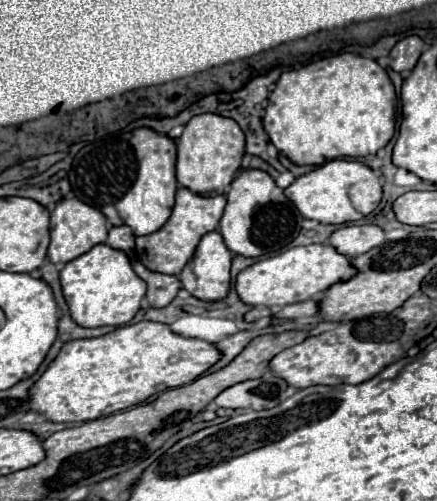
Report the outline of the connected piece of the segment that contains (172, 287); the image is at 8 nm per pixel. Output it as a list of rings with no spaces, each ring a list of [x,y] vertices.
[[[133,261],[133,271],[147,283],[147,301],[155,309],[167,307],[177,297],[177,291],[181,289],[181,283],[177,277],[151,273],[139,261]]]

